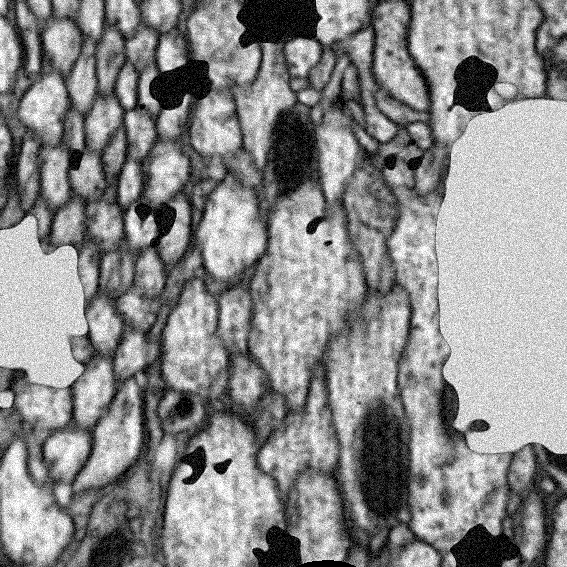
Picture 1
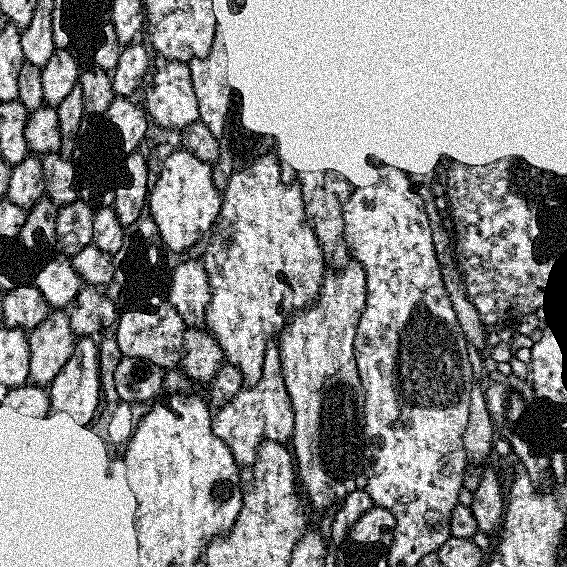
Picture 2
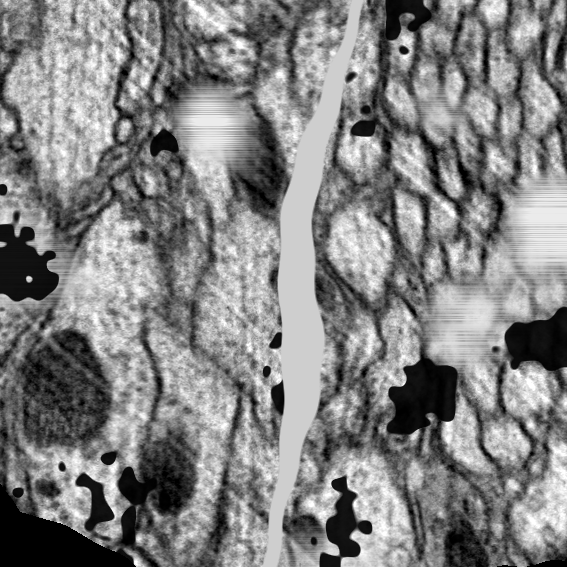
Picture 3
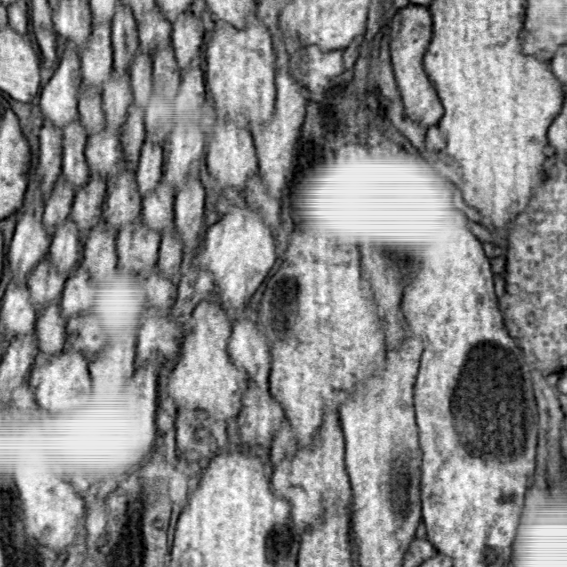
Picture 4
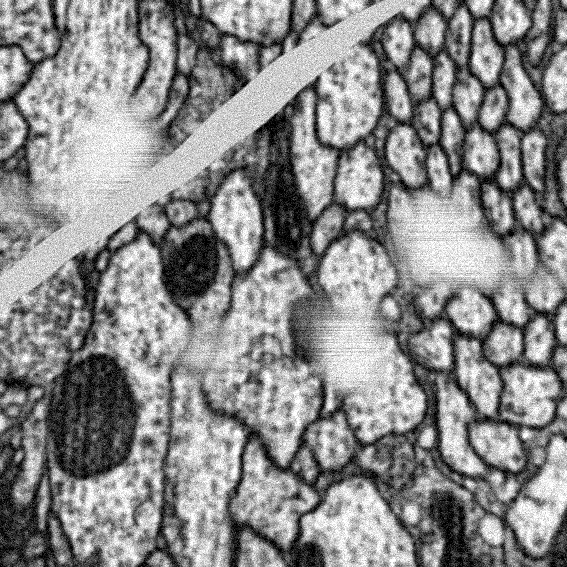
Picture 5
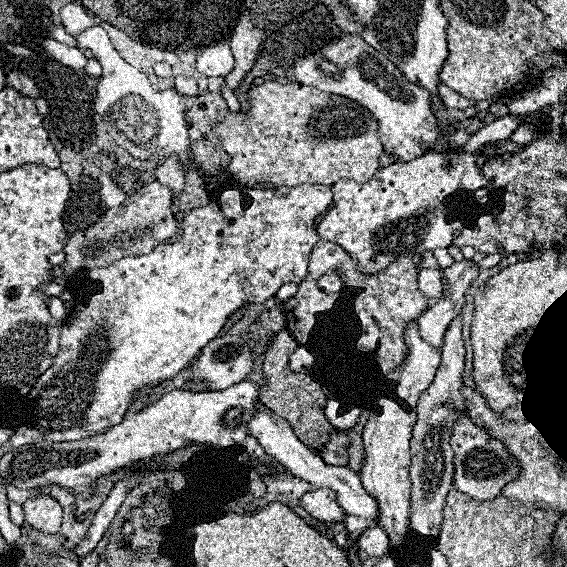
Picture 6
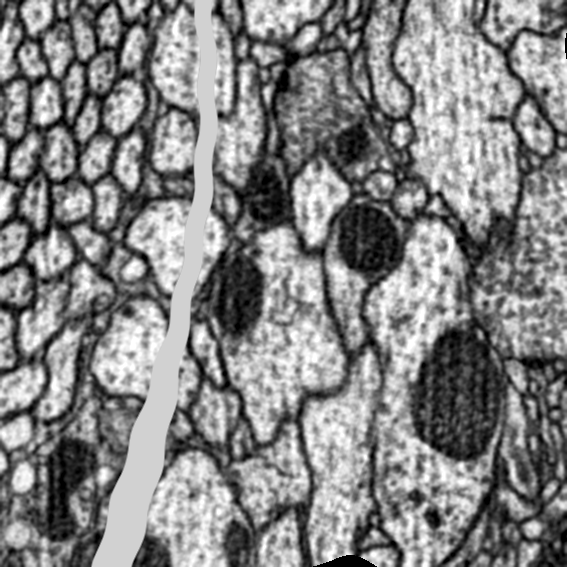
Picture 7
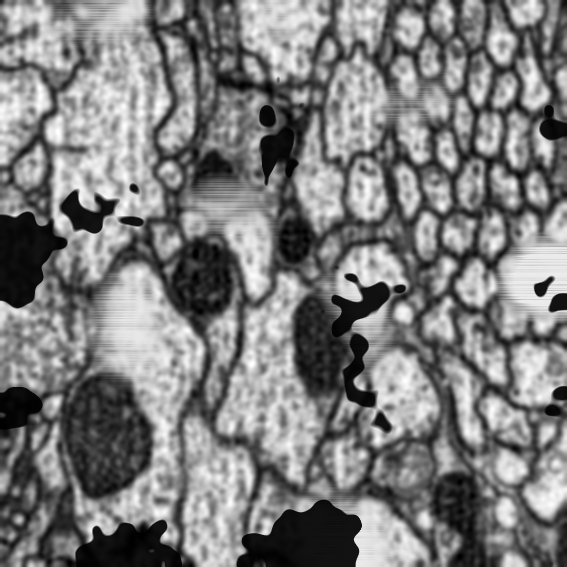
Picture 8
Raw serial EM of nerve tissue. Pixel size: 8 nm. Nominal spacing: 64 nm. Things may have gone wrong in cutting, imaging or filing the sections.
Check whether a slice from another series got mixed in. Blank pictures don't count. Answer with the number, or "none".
6

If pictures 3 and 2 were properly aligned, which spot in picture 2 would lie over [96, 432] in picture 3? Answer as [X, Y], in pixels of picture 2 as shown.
[400, 400]

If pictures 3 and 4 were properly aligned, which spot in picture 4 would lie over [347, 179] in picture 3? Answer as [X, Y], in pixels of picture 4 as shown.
[246, 180]

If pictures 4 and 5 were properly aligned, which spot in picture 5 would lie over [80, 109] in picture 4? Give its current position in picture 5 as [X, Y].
[503, 117]

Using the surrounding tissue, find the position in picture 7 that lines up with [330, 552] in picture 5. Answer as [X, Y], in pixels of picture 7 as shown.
[218, 517]

